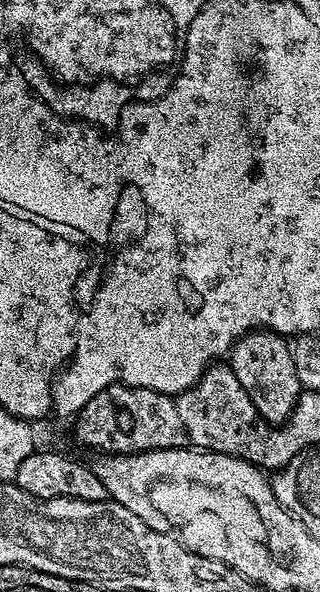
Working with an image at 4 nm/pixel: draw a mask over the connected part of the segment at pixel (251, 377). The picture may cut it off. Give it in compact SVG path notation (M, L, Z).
M272 330L249 331L234 344L227 365L235 372L239 384L243 384L258 416L269 425L280 426L298 409L297 397L303 394L303 387L295 368L292 345L282 335Z

